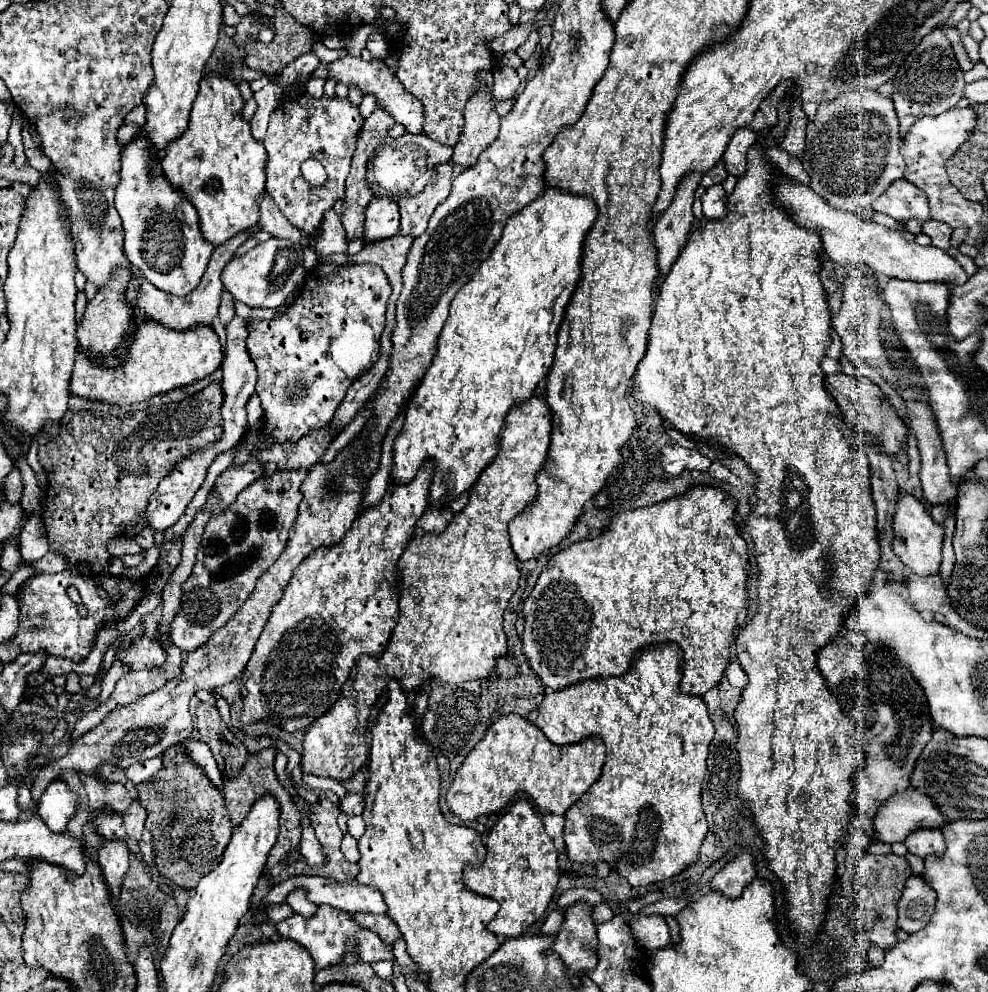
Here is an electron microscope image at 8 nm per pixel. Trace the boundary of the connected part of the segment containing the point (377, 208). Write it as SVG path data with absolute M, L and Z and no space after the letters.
M373 197L365 215L365 241L387 239L399 231L399 207L393 199Z

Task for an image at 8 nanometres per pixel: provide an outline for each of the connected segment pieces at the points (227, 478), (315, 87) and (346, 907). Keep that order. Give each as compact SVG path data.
M251 461L251 463L245 463L245 465L241 465L241 467L231 467L231 469L223 471L223 473L219 475L217 487L215 487L215 491L217 491L219 497L221 497L221 503L219 503L219 507L215 509L215 513L221 513L225 507L229 507L229 505L235 501L235 497L237 497L247 485L251 485L255 479L261 477L261 471L263 471L263 467L261 467L259 461Z
M309 79L305 85L305 91L309 97L321 99L323 97L323 85L325 85L325 79Z
M289 877L287 881L275 885L271 889L271 895L267 895L267 899L263 899L263 903L283 903L287 893L295 887L303 887L309 891L309 901L317 903L317 905L331 905L337 909L343 909L347 913L375 913L375 915L385 915L387 913L387 905L383 901L383 897L379 895L379 891L375 891L373 887L367 887L363 883L359 883L355 877L347 879L345 883L339 883L331 877Z

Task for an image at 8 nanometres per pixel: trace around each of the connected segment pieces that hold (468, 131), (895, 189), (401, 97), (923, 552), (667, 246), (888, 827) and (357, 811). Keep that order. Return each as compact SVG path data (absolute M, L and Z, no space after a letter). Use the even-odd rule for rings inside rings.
M481 87L475 91L471 103L465 107L467 121L463 127L463 135L453 149L453 161L461 167L473 167L477 157L493 143L499 131L499 115L493 107L493 93L489 87Z
M905 179L895 181L885 191L885 195L873 203L873 209L893 217L899 223L907 223L911 219L917 219L919 223L927 223L931 219L927 195Z
M343 57L339 61L329 63L327 67L327 79L333 79L335 83L343 83L347 87L357 87L361 89L361 93L373 95L377 107L381 107L383 111L387 111L397 123L405 125L405 129L413 135L423 135L423 105L419 103L419 99L411 97L411 93L407 93L403 89L403 85L399 83L399 79L395 79L395 75L389 71L389 67L385 65L385 61L373 59L373 61L363 61L361 57Z
M899 495L897 509L893 515L893 551L895 555L917 575L933 575L941 565L941 545L943 545L943 527L937 525L925 505L913 495Z
M695 171L683 177L671 205L661 213L659 221L653 227L655 243L659 251L659 277L665 277L669 273L673 261L677 259L679 251L687 241L693 223L693 213L691 213L693 193L699 187L701 177L703 171Z
M907 789L903 795L895 795L895 799L891 799L891 803L887 803L879 815L875 815L875 837L881 843L897 843L905 841L905 837L919 827L943 827L943 823L947 823L947 819L935 811L935 803L931 803L931 799L923 799L923 795L917 791Z
M349 793L347 797L341 799L341 805L339 805L347 815L361 815L363 813L363 795L359 793Z

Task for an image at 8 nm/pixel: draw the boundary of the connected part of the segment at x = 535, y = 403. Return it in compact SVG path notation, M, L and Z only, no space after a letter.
M533 393L523 403L513 405L501 435L499 453L471 485L469 503L453 515L455 519L443 533L423 533L411 539L399 559L399 589L403 591L399 593L397 627L381 655L359 657L339 699L305 731L301 759L305 773L349 779L361 769L367 761L363 739L369 711L389 679L399 679L409 693L421 689L431 677L459 685L489 675L495 659L507 653L503 611L519 583L517 557L509 545L507 525L535 501L535 475L547 461L551 419L545 395Z

